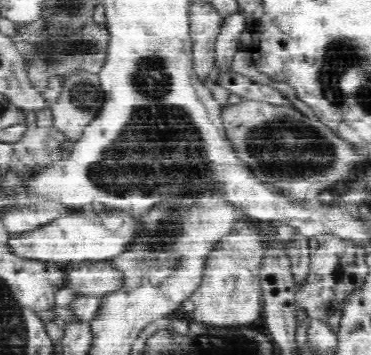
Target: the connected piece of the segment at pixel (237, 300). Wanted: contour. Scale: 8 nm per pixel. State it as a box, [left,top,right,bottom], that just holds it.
[188,230,266,325]

